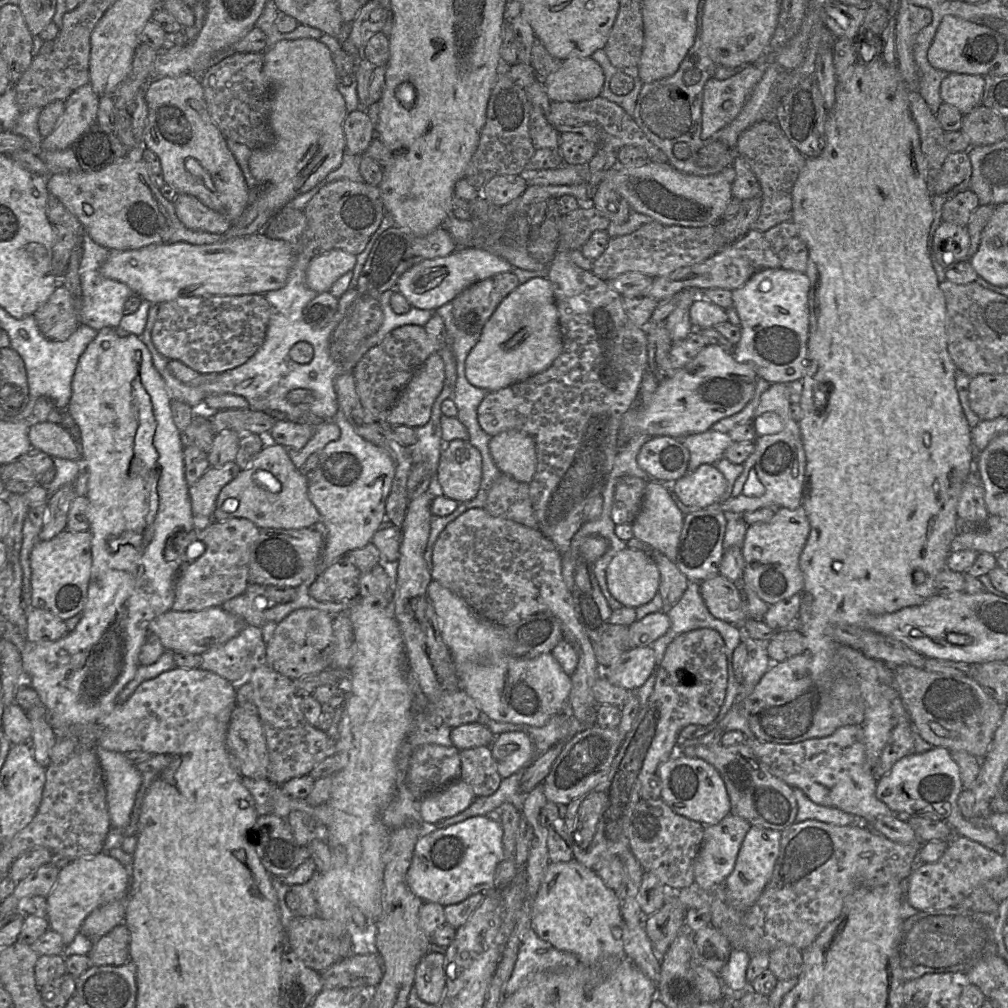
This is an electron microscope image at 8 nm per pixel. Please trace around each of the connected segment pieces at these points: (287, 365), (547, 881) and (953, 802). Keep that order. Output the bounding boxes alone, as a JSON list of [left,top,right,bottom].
[[139,206,343,422],[531,859,625,964],[876,748,1005,855]]

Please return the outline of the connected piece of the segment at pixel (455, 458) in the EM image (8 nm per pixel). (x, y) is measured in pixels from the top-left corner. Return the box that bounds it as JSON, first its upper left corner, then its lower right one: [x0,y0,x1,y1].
[434,440,482,503]

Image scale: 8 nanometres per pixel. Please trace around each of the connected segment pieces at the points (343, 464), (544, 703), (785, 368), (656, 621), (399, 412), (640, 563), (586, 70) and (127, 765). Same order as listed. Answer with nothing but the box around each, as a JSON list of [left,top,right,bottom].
[[307,409,394,575],[427,580,571,727],[732,268,809,384],[628,611,670,646],[383,353,445,428],[607,547,660,608],[544,57,604,101],[94,745,142,830]]

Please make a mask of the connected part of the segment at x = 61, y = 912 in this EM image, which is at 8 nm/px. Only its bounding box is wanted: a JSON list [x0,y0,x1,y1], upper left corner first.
[47,853,129,944]

